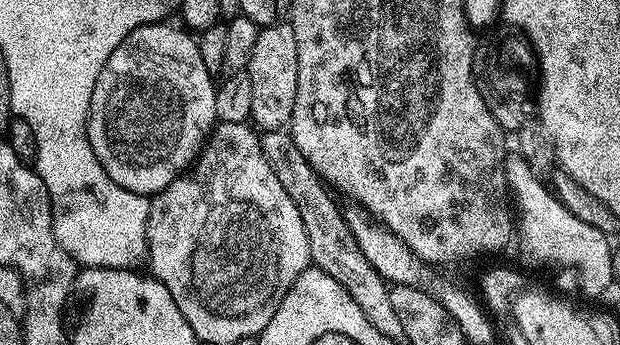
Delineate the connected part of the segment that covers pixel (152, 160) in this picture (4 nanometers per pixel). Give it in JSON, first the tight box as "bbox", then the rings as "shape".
{"bbox":[87,23,215,198],"shape":[[[156,23],[137,27],[105,59],[93,99],[89,103],[87,134],[93,155],[105,167],[105,175],[125,191],[150,198],[161,192],[173,179],[187,172],[203,150],[211,130],[215,128],[215,86],[213,74],[201,63],[199,42],[178,24]]]}

